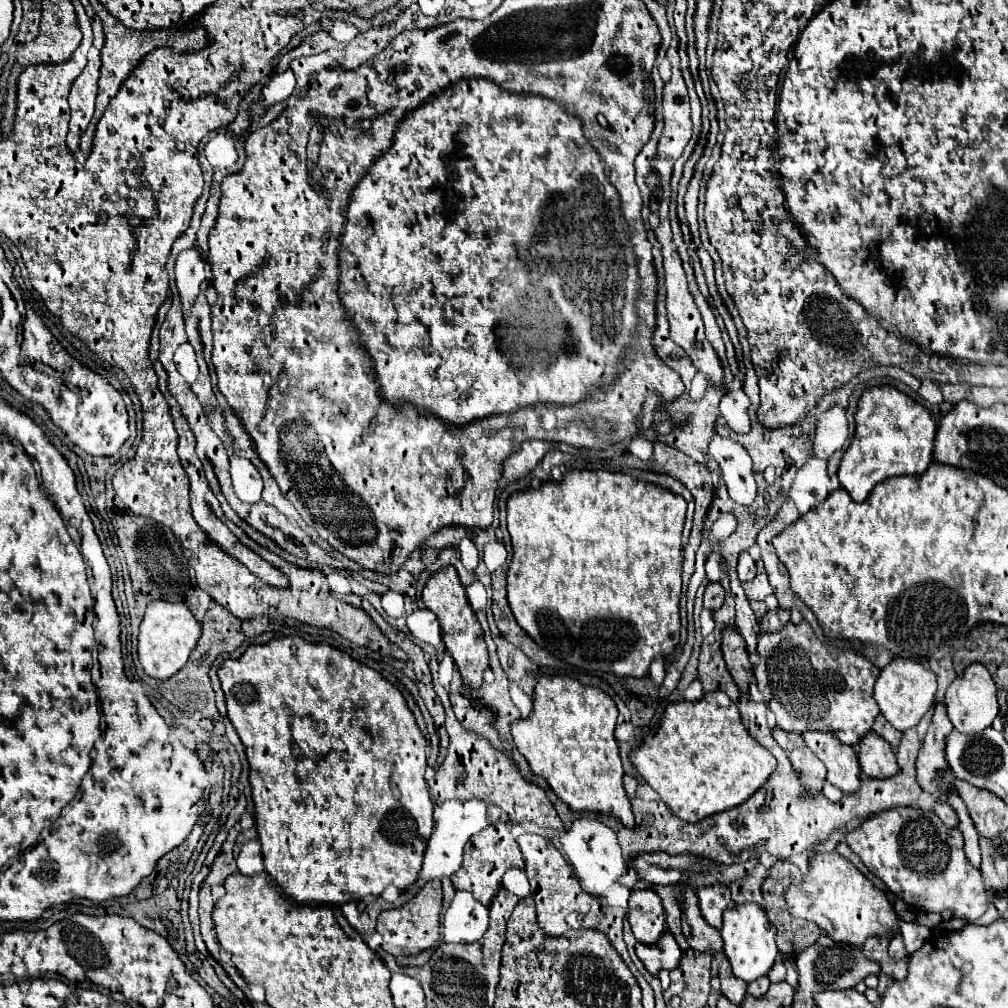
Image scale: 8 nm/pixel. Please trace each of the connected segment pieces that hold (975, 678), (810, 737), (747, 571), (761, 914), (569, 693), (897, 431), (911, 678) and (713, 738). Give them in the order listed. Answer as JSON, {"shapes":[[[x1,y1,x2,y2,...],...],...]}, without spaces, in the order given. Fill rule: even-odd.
{"shapes":[[[970,664,960,678,956,678,946,690,946,712,950,722,958,732,980,734,984,728,992,726,992,720,998,716,996,686,990,672,982,664]],[[804,732,802,738,818,760,826,764,826,780,830,784,840,788,844,794,858,792,862,770,858,764,858,754,852,746,838,742,830,732]],[[742,552,738,558,738,578,740,582,748,582,756,576,756,564,748,552]],[[754,902,736,904,724,912,724,926,720,930,724,940,724,954,732,964,732,972,736,978,744,982,752,982,760,976,766,976,776,960,776,930,766,918,766,910]],[[542,676,534,688,534,710,528,718,512,724,512,736,518,752,528,760,530,770,542,776,560,800,564,800,576,812,592,812,604,816,616,816,626,828,634,826,634,814,630,798,624,790,624,768,614,738,618,708,614,700,594,686,584,686,568,676]],[[894,386,868,388,858,402,856,432,850,448,842,456,838,480,854,502,864,502,872,488,888,478,926,472,932,464,934,438,936,424,922,404]],[[896,658,888,666,880,670,880,676,874,686,874,698,880,706,882,716,900,732,914,728,922,716,930,710,934,704,934,694,936,694,936,676,932,670,924,668,918,662,906,660,906,658]],[[706,692,698,702,672,702,666,706,660,728,630,756,638,774,660,794,670,810,684,822,726,812,746,802,776,770,774,756,744,728,736,704,724,692]]]}

